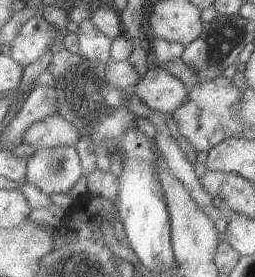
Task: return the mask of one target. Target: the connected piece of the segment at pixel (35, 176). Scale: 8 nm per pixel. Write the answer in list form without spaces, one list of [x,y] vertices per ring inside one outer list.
[[[76,145],[41,149],[29,162],[30,182],[48,196],[69,193],[87,175]]]

